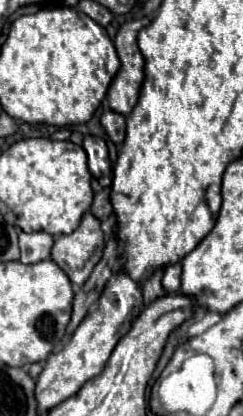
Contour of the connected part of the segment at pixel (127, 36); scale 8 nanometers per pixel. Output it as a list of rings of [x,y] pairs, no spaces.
[[[149,18],[129,20],[119,28],[115,36],[115,48],[121,60],[121,68],[109,86],[107,100],[111,110],[123,116],[127,116],[137,104],[139,90],[145,80],[145,58],[137,46],[137,34],[147,24]]]

